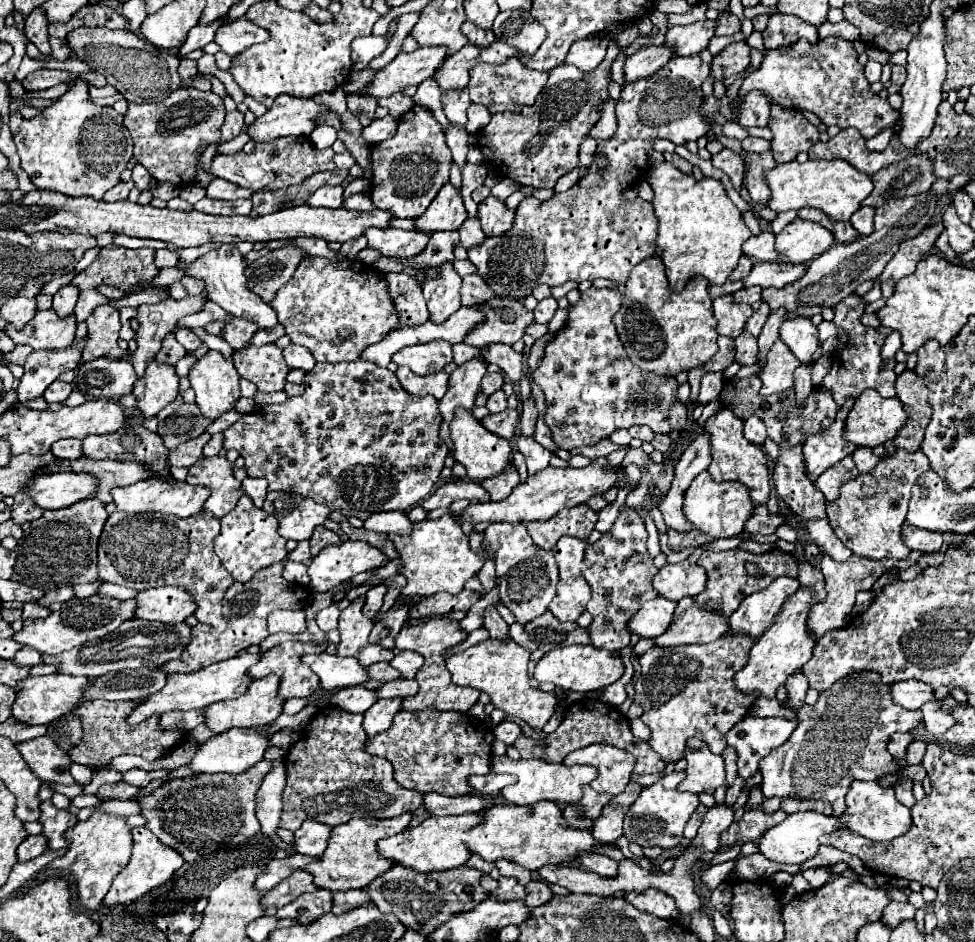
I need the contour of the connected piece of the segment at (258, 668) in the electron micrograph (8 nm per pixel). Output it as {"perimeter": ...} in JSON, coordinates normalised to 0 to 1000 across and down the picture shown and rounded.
{"perimeter":[[[291,680],[271,693],[267,693],[267,702],[254,710],[254,719],[267,721],[273,717],[287,719],[287,740],[316,740],[326,731],[326,719],[308,704],[312,693],[330,693],[334,687],[324,683],[308,683],[308,680]]]}

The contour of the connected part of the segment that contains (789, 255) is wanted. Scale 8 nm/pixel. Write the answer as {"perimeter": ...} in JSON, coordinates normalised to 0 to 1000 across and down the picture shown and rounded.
{"perimeter":[[[814,232],[796,249],[800,277],[808,279],[827,279],[845,269],[853,258],[855,252],[849,243],[825,232]]]}

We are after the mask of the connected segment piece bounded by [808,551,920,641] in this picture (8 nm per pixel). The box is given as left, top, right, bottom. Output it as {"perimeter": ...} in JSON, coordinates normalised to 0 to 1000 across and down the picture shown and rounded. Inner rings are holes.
{"perimeter":[[[935,585],[931,589],[931,593],[925,593],[925,596],[919,596],[919,593],[905,593],[905,596],[896,596],[896,593],[888,593],[888,591],[880,591],[880,589],[874,589],[870,596],[866,598],[857,598],[855,593],[851,591],[845,591],[843,598],[841,598],[841,604],[845,608],[845,615],[847,615],[847,627],[849,627],[849,634],[847,638],[843,640],[837,640],[833,642],[833,646],[829,646],[829,674],[839,680],[847,670],[853,670],[853,668],[862,668],[868,663],[868,657],[872,655],[872,649],[876,644],[876,638],[878,638],[878,630],[880,627],[890,627],[894,625],[894,621],[898,619],[898,615],[915,604],[915,602],[921,602],[921,604],[931,604],[933,600],[937,600],[942,596],[944,587]]]}

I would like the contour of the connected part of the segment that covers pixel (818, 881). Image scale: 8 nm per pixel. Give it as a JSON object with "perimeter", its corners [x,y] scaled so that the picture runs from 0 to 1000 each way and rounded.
{"perimeter":[[[849,920],[827,923],[827,925],[823,925],[823,931],[831,937],[833,944],[839,944],[839,942],[843,942],[843,939],[849,935],[849,931],[851,931],[851,923],[849,923]]]}

